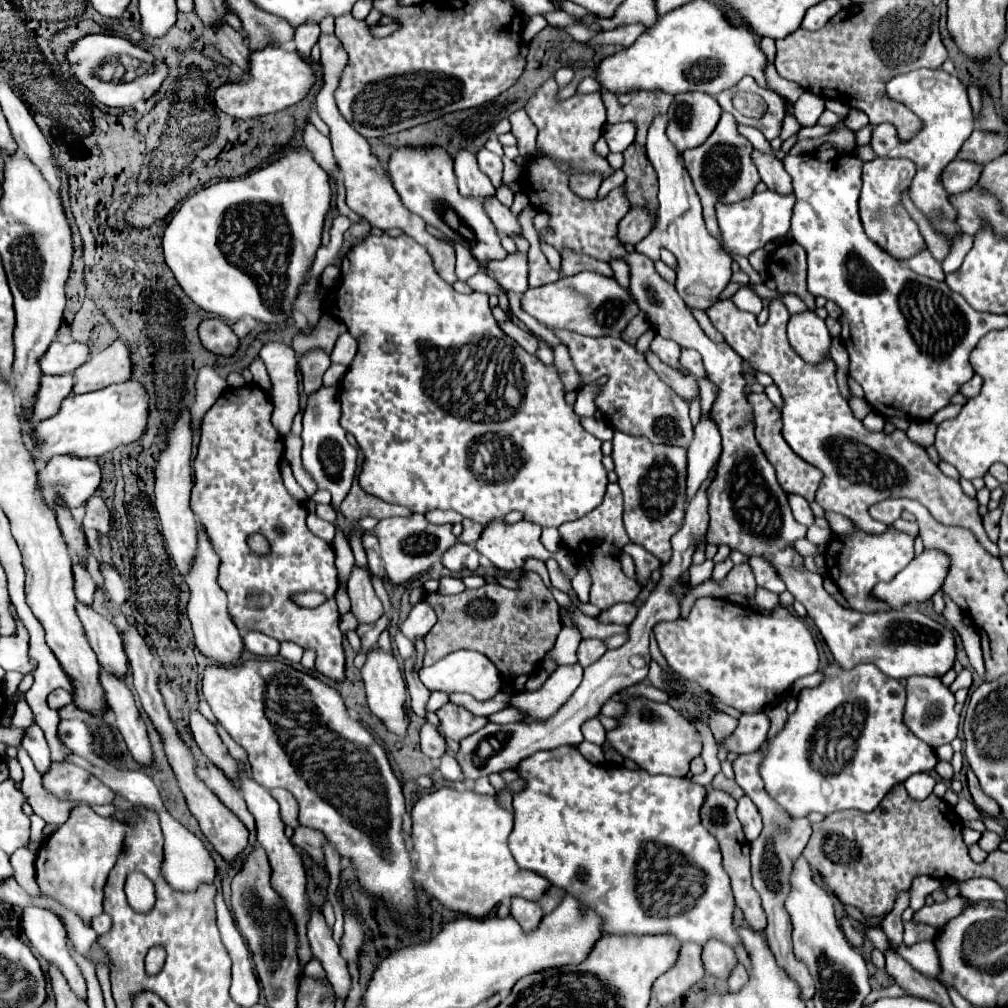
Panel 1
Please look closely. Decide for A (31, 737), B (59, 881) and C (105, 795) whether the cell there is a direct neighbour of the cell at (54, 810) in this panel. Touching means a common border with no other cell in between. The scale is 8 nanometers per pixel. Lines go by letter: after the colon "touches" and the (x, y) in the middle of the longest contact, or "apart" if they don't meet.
A: touches (31, 760)
B: touches (70, 813)
C: touches (56, 795)

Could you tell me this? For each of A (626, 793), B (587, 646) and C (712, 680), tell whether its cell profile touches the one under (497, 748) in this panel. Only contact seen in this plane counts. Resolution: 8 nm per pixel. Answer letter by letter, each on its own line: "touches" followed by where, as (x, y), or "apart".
A: touches (541, 750)
B: touches (596, 661)
C: touches (665, 621)

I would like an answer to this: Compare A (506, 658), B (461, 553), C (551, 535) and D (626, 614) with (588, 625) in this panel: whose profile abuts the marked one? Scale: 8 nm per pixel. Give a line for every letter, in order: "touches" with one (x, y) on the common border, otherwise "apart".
A: touches (554, 598)
B: apart
C: apart
D: touches (611, 622)

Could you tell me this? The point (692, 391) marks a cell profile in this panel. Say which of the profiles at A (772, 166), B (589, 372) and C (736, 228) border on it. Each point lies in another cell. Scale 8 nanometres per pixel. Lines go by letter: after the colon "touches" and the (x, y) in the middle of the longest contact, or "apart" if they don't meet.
A: apart
B: touches (665, 381)
C: apart

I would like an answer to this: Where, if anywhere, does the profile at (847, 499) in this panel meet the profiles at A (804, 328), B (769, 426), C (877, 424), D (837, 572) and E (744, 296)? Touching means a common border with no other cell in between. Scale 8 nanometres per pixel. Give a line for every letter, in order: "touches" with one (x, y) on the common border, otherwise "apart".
A: touches (796, 351)
B: touches (799, 455)
C: touches (869, 429)
D: touches (865, 531)
E: touches (741, 309)

